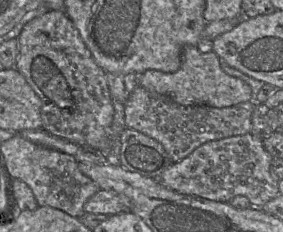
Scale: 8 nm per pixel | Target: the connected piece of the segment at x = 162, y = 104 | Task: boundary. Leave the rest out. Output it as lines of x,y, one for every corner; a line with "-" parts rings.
138,85
124,103
124,119
126,128
140,131
157,140
172,162
178,162
208,141
249,133
255,105
256,102
247,101
223,108
207,105
183,106
168,96

